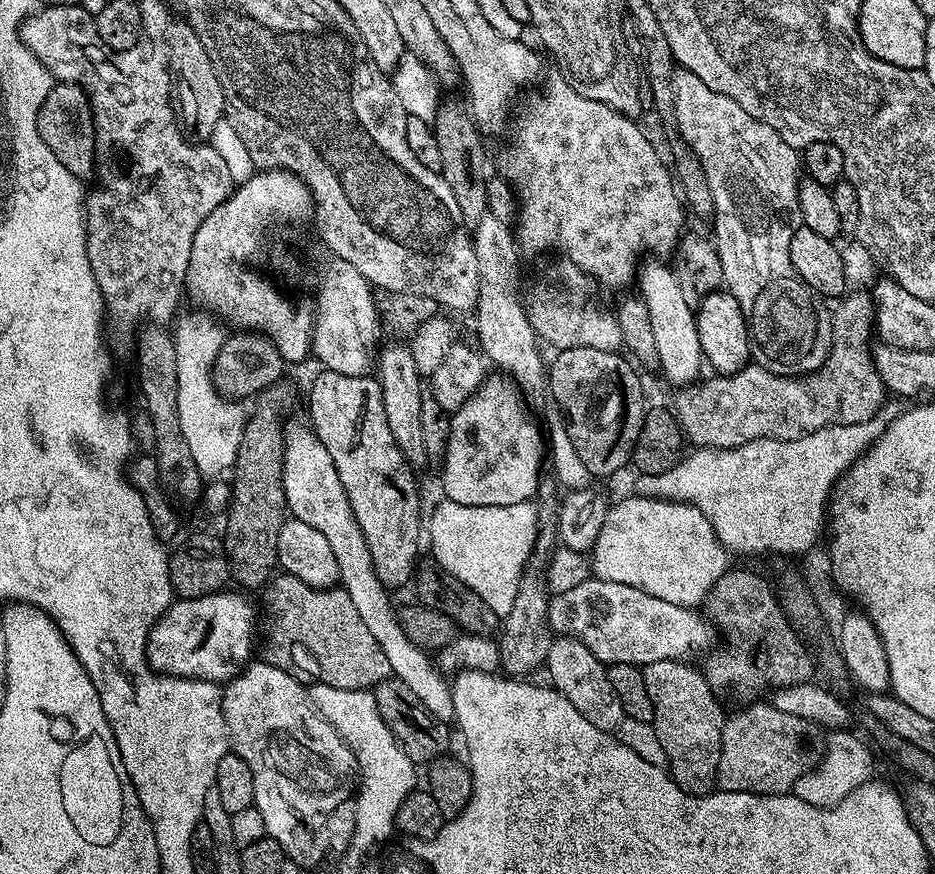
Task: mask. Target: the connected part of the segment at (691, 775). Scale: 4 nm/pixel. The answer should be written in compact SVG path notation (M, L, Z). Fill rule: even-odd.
M663 660L643 665L646 690L650 694L650 702L654 702L654 718L651 726L658 734L658 742L662 742L662 750L668 755L667 771L682 790L692 796L707 796L716 788L718 774L718 758L722 750L722 730L726 712L720 709L721 701L710 690L703 671L699 667L691 668L684 660Z

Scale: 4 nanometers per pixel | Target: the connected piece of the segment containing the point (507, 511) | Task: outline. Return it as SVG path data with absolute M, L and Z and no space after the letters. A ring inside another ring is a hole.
M525 502L515 504L509 508L462 508L459 506L447 506L448 508L436 508L432 512L432 521L427 521L426 536L432 539L431 555L438 561L441 569L446 570L447 575L453 576L458 582L462 582L490 610L494 610L497 618L510 614L510 606L514 606L514 594L518 594L521 576L525 575L528 559L534 556L538 529L541 527L540 516L536 513L535 503Z

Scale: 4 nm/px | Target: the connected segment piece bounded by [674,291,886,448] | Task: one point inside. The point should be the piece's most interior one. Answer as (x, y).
(755, 403)

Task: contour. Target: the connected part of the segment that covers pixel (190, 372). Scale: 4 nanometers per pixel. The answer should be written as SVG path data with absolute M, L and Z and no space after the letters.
M197 313L188 314L184 318L179 317L179 322L176 328L174 327L178 380L176 413L182 438L186 438L186 446L190 446L190 454L201 477L216 478L227 473L236 463L238 442L242 442L246 412L245 409L240 409L243 407L239 403L223 396L212 381L212 367L222 350L226 332L223 332L220 328L222 326L211 315Z

